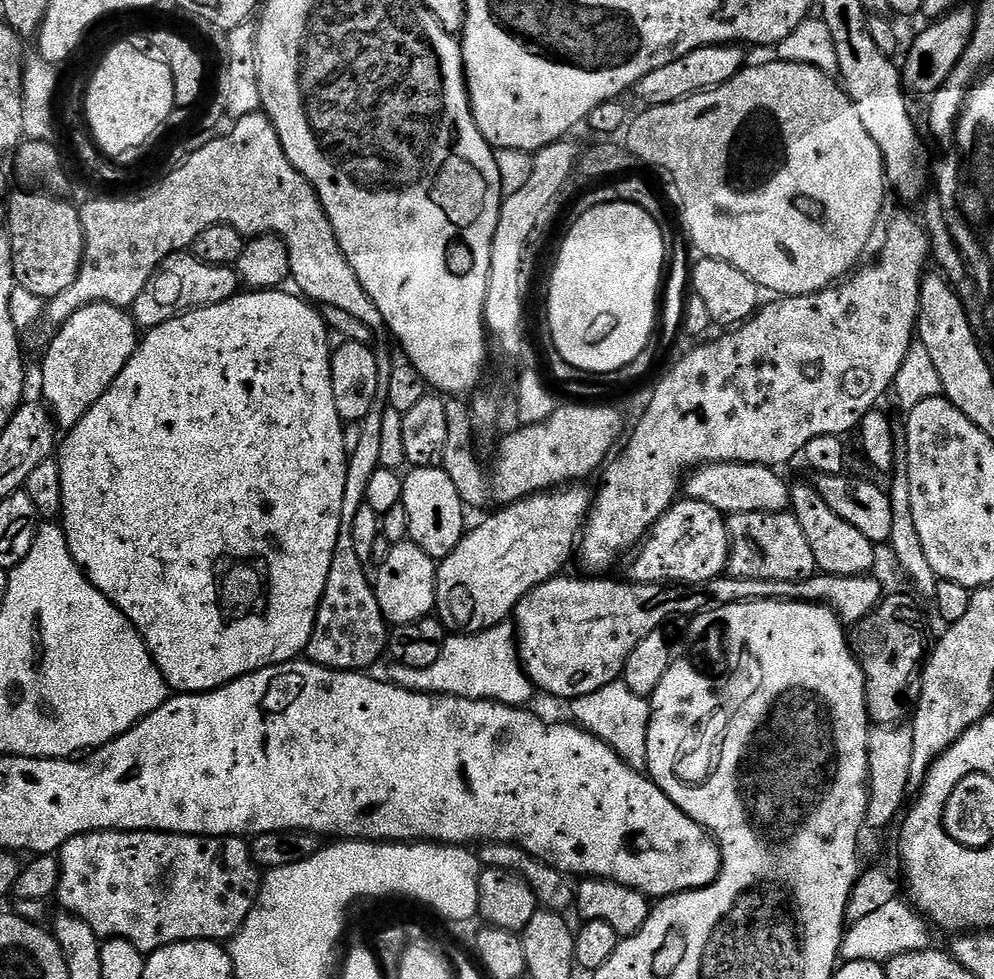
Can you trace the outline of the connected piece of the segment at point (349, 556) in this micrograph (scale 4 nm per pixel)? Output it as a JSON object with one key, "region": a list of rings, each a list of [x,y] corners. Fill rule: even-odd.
{"region":[[[344,511],[338,526],[338,546],[334,546],[334,562],[330,562],[330,575],[326,577],[326,590],[316,611],[314,630],[306,649],[309,661],[323,668],[339,672],[364,672],[388,652],[390,625],[378,606],[373,577],[367,572],[366,561],[358,558],[354,541],[350,539],[354,527],[351,511]]]}

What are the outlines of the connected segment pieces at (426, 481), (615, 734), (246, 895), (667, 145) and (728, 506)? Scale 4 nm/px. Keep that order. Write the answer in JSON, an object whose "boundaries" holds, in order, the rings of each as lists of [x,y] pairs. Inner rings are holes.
{"boundaries":[[[[443,467],[412,468],[409,473],[404,476],[402,490],[402,503],[410,518],[408,540],[419,546],[431,560],[445,560],[454,550],[454,546],[458,546],[466,531],[466,505],[458,494],[458,486],[454,486],[450,474],[446,474]]],[[[617,682],[594,690],[594,694],[586,694],[571,701],[570,708],[573,716],[571,719],[579,727],[609,744],[632,768],[643,769],[647,765],[646,738],[652,717],[652,706],[645,697],[634,694],[634,690],[630,690],[630,686],[623,682]]],[[[87,832],[67,840],[58,853],[60,862],[60,877],[56,887],[55,899],[60,900],[60,908],[65,912],[82,918],[96,931],[101,938],[129,940],[138,951],[151,954],[167,944],[176,944],[180,940],[215,940],[217,942],[231,941],[246,922],[250,910],[256,904],[260,895],[262,883],[261,873],[252,863],[252,849],[247,839],[239,836],[177,836],[175,832]]],[[[772,58],[769,64],[756,64],[753,68],[752,65],[745,66],[737,76],[730,78],[730,82],[708,92],[699,92],[696,96],[687,96],[685,100],[666,106],[645,107],[643,111],[637,120],[635,117],[627,125],[626,147],[636,155],[641,165],[649,164],[660,175],[660,180],[664,183],[663,195],[670,204],[672,199],[673,209],[680,208],[679,223],[682,228],[684,223],[684,228],[688,231],[693,246],[700,251],[701,257],[738,266],[738,270],[742,270],[746,278],[750,278],[762,290],[768,291],[769,288],[776,292],[772,294],[780,298],[809,296],[812,292],[821,292],[833,282],[843,281],[861,263],[860,255],[867,250],[868,243],[872,240],[872,231],[880,220],[880,211],[884,208],[884,163],[878,150],[878,142],[870,138],[866,126],[862,126],[858,113],[854,111],[854,102],[850,102],[843,87],[833,77],[822,74],[822,70],[814,66]]],[[[701,464],[687,473],[688,481],[683,481],[682,492],[687,499],[706,502],[714,510],[725,514],[743,512],[783,512],[790,504],[790,484],[779,476],[775,467],[767,464]]]]}

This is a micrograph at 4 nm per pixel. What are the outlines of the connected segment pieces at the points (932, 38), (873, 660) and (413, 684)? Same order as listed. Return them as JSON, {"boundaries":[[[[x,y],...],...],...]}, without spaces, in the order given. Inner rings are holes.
{"boundaries":[[[[961,6],[950,10],[939,20],[933,20],[912,40],[912,45],[903,53],[904,64],[900,68],[900,78],[904,87],[913,97],[931,98],[939,88],[944,87],[946,78],[950,78],[950,70],[958,66],[966,46],[976,29],[976,8]]],[[[885,595],[876,609],[850,628],[852,653],[864,675],[868,719],[876,726],[896,726],[907,721],[920,697],[920,676],[930,651],[930,640],[928,644],[917,597],[907,595]]],[[[508,622],[495,624],[481,632],[449,635],[433,665],[408,675],[399,677],[398,683],[411,692],[435,692],[467,700],[492,700],[496,705],[508,704],[511,708],[527,705],[527,700],[534,693],[534,685],[520,665],[516,629]]]]}

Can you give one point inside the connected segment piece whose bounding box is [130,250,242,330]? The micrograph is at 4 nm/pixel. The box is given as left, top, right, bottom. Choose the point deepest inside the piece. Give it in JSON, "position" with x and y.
{"position":[182,282]}

